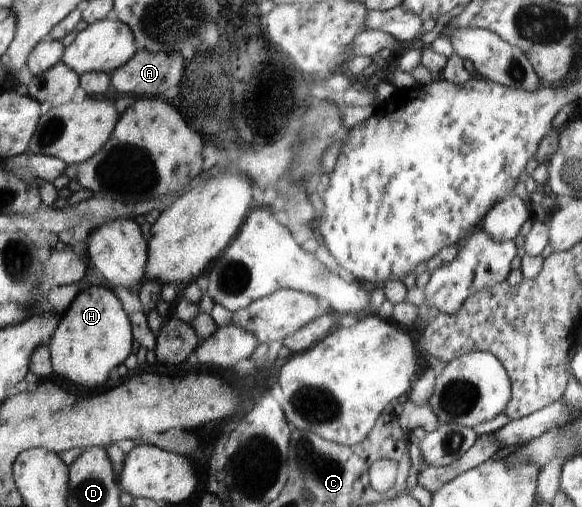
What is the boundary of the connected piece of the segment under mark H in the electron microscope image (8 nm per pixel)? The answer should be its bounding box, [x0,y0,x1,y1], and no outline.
[50,288,132,388]

